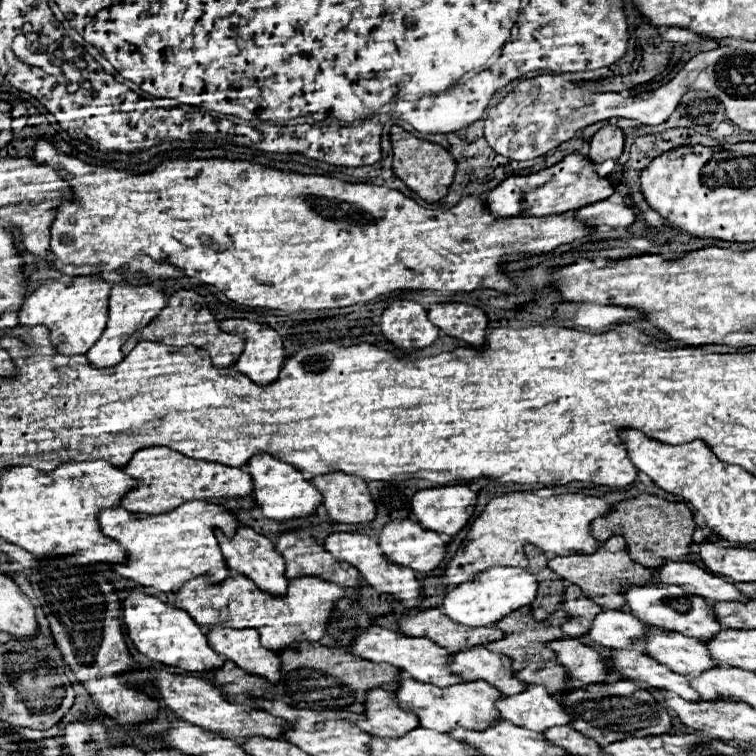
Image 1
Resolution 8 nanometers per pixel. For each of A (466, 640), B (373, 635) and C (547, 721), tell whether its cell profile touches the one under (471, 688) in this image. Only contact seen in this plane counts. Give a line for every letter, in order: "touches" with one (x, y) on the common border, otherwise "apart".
A: apart
B: touches (429, 682)
C: touches (497, 708)

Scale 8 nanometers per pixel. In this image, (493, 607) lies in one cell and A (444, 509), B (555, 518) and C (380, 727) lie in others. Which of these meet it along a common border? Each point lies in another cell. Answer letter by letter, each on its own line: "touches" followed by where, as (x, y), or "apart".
A: apart
B: touches (487, 569)
C: apart

